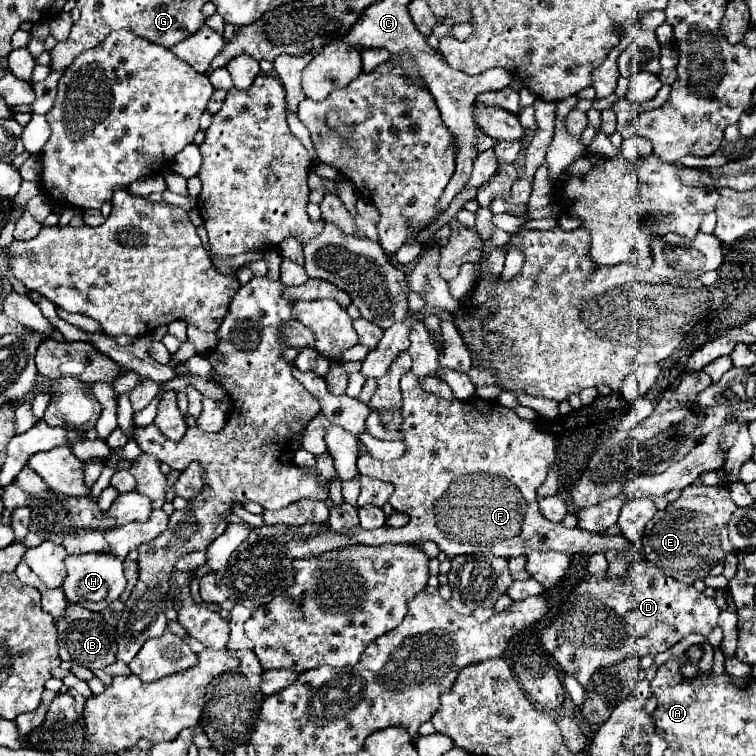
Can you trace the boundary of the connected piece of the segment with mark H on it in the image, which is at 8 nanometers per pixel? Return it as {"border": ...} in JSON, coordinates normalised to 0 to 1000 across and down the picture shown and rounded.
{"border":[[[107,733],[107,735],[89,735],[89,765],[83,770],[83,783],[89,794],[112,802],[120,810],[139,807],[149,794],[160,788],[165,780],[165,759],[163,759],[163,743],[160,738],[149,733]]]}

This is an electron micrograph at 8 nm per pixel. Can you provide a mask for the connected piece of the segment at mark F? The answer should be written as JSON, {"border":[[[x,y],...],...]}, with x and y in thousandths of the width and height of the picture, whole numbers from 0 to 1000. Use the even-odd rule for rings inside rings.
{"border":[[[538,492],[530,503],[533,519],[533,563],[530,571],[536,574],[538,601],[520,611],[499,611],[483,598],[475,611],[475,627],[493,630],[501,635],[512,635],[522,643],[517,664],[522,675],[541,680],[541,690],[533,698],[504,696],[493,701],[480,701],[478,696],[451,698],[448,706],[462,706],[464,720],[485,720],[485,722],[504,722],[504,720],[560,720],[565,714],[581,720],[581,725],[594,735],[602,738],[604,733],[626,733],[626,730],[652,730],[655,735],[679,738],[679,735],[697,735],[705,728],[713,730],[747,730],[753,735],[784,735],[784,733],[803,733],[813,728],[819,733],[843,730],[835,717],[827,717],[821,706],[803,709],[795,704],[774,704],[766,698],[747,698],[742,690],[726,690],[710,669],[710,646],[718,640],[726,616],[734,611],[734,579],[726,571],[716,571],[708,558],[692,556],[681,548],[681,542],[663,537],[657,529],[589,529],[578,521],[562,519],[554,511],[554,500]]]}

